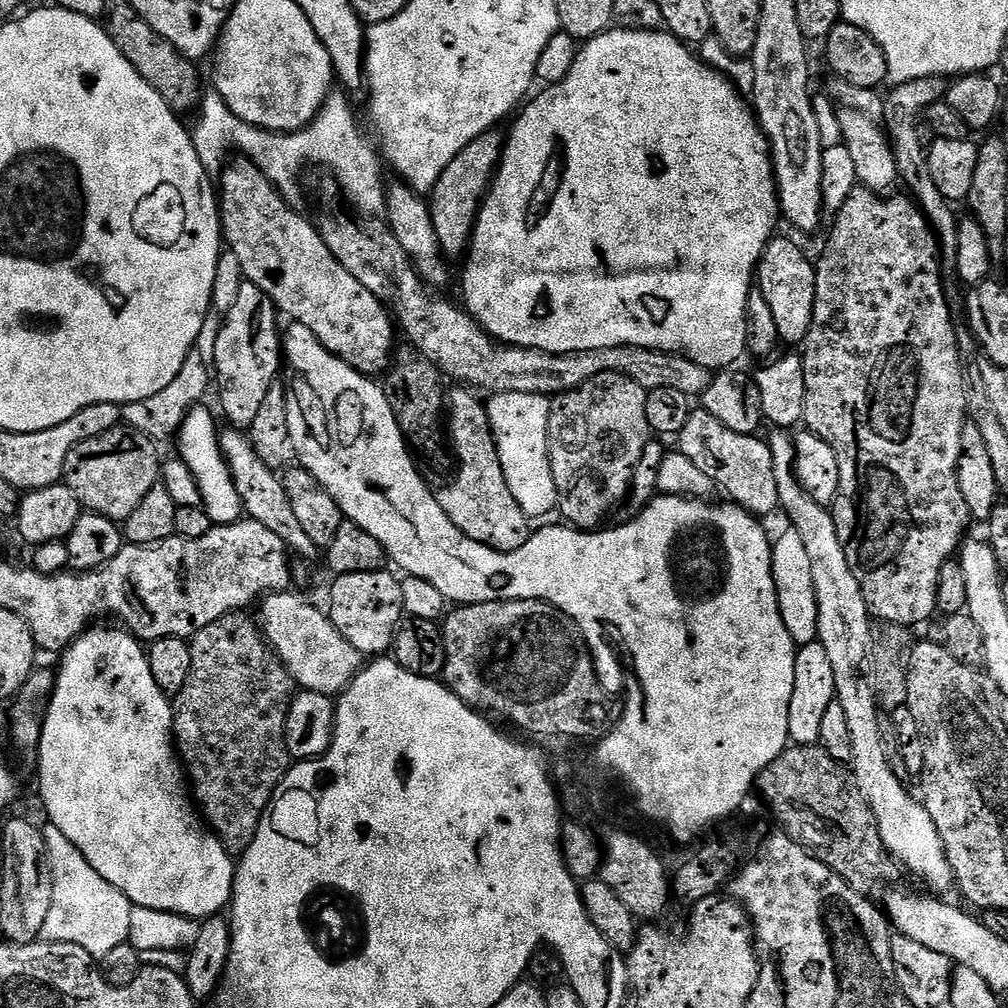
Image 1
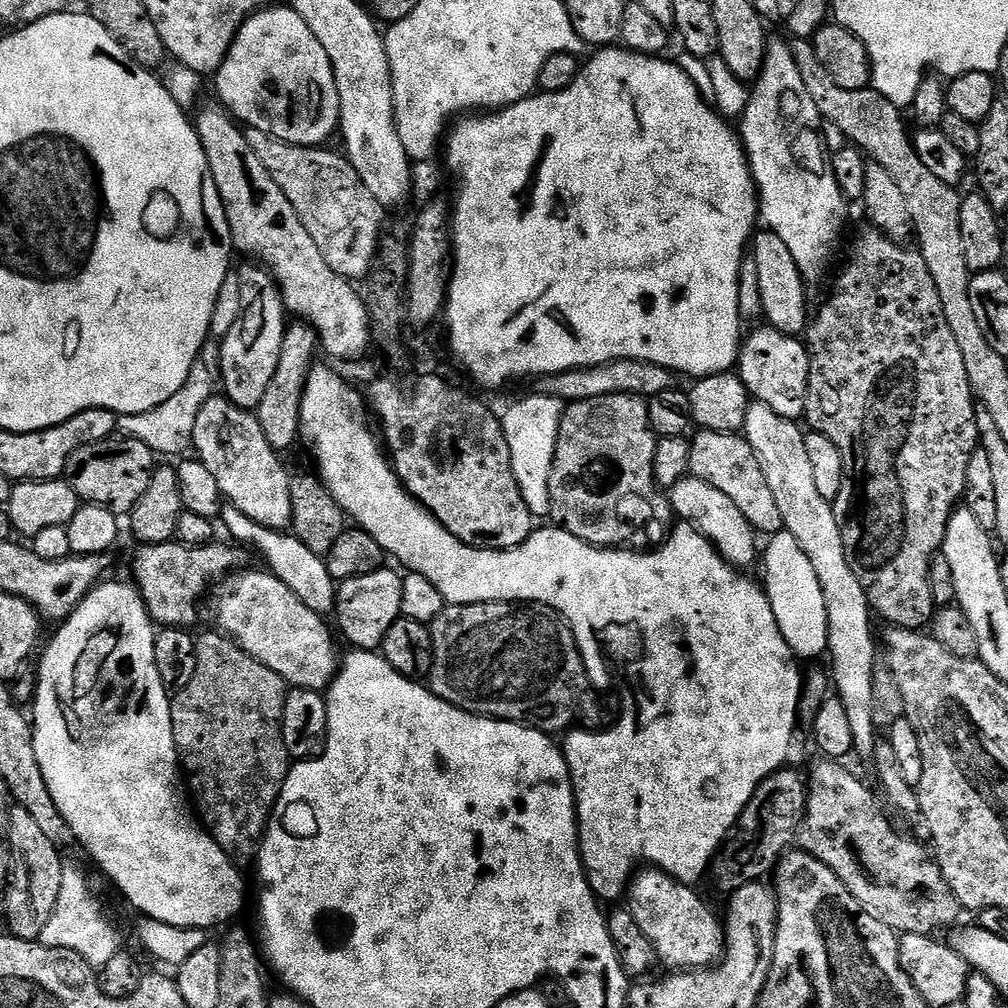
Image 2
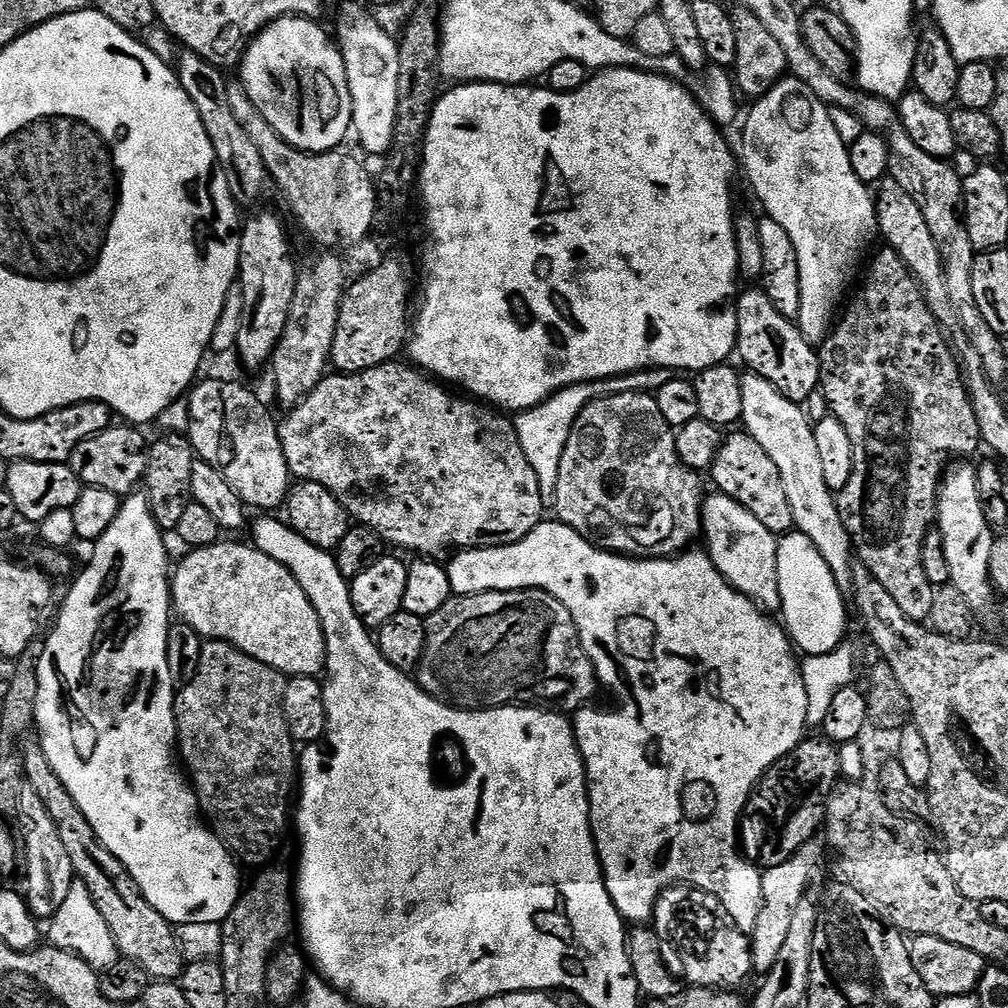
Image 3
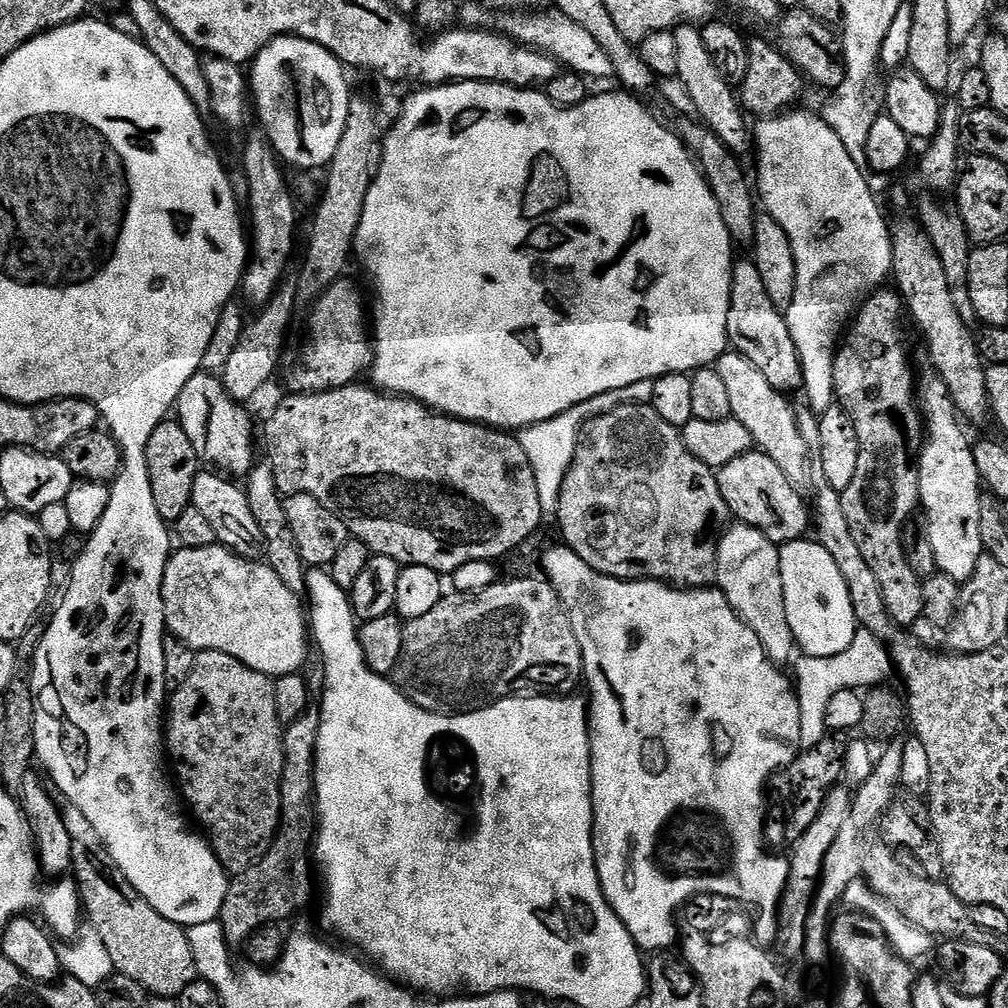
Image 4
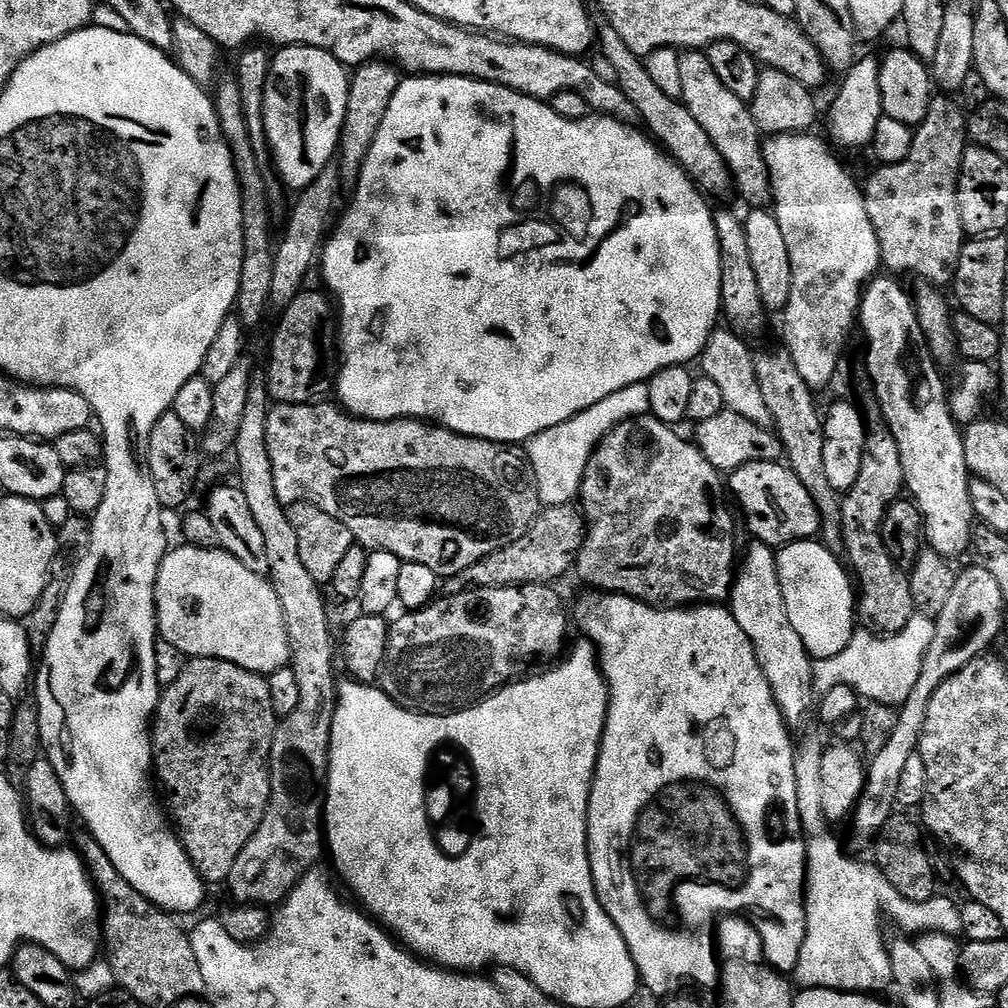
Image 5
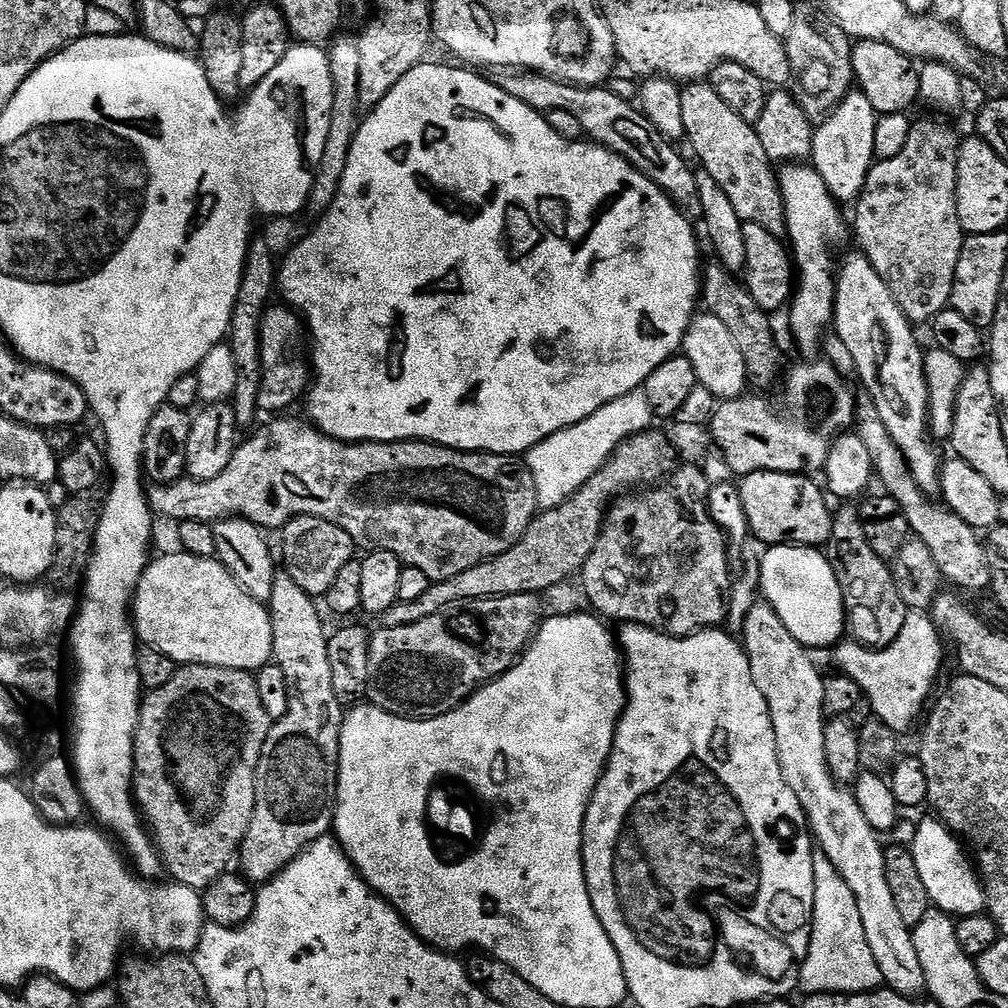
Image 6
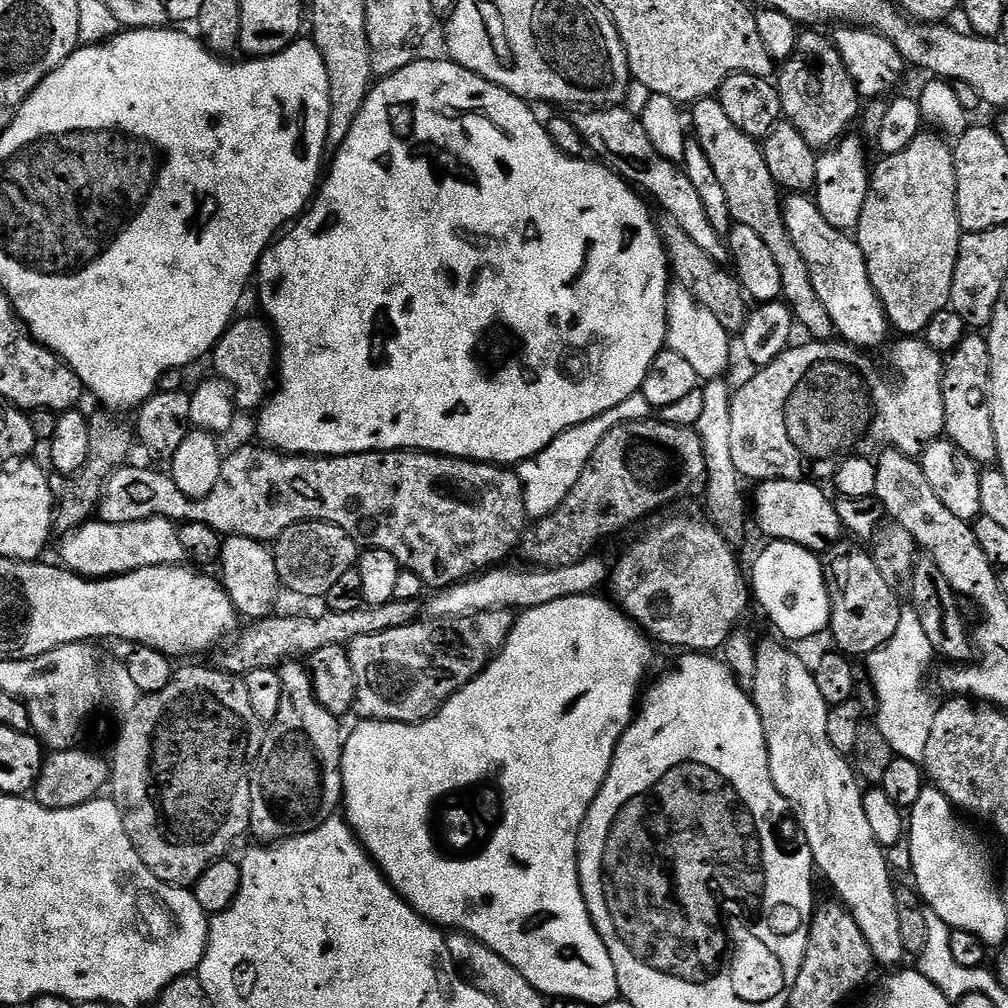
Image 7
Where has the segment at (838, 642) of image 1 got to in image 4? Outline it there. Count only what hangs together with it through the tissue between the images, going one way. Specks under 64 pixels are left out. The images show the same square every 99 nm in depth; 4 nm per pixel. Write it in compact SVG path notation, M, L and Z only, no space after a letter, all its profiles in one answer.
M723 352L714 367L722 382L726 382L726 394L730 397L732 416L742 422L746 430L750 430L753 445L770 458L774 458L774 463L782 469L786 478L790 478L792 484L807 485L810 480L810 449L802 434L798 434L796 411L793 405L788 405L789 397L770 386L770 381L760 373L758 366L754 366L754 362L747 360L741 352Z

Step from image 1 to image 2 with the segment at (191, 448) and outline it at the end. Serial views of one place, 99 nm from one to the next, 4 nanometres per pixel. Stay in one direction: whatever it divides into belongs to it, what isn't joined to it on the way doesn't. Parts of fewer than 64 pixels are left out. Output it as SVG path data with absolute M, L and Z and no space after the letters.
M228 506L223 509L223 520L225 526L228 527L229 534L233 536L229 537L236 542L253 544L268 559L267 567L271 572L279 580L286 582L286 586L290 586L290 590L294 590L296 597L304 601L306 606L310 606L310 610L321 614L328 614L333 611L338 584L332 579L327 559L321 553L310 550L310 546L302 543L296 535L289 534L284 530L269 528L266 524L260 524L257 520L250 519L249 516L242 514L234 507Z

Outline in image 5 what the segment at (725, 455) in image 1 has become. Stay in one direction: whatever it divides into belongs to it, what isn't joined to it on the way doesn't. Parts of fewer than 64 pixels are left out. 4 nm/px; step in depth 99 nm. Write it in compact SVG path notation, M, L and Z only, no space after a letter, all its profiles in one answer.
M750 462L742 466L737 472L731 473L732 492L748 519L748 528L753 532L759 543L771 546L779 550L785 544L794 544L798 540L811 540L820 531L820 515L814 506L814 498L806 494L806 486L798 482L798 478L792 473L792 469L784 462Z

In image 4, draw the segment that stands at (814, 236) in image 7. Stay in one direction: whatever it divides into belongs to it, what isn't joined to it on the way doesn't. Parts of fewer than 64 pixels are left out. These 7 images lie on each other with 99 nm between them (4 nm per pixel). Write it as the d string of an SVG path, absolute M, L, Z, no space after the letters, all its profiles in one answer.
M929 374L922 380L918 404L926 425L926 439L918 453L920 508L924 519L928 521L930 546L934 546L937 569L963 582L970 578L970 574L974 574L978 558L985 555L980 525L982 481L972 453L974 444L968 441L967 434L960 429L961 417L940 376Z

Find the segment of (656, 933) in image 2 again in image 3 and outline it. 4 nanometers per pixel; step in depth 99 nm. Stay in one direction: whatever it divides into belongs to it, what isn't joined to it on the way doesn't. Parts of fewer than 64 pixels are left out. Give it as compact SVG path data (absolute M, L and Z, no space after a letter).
M670 886L658 898L653 912L652 927L656 933L671 945L685 946L676 954L684 978L695 987L717 990L738 988L750 974L753 975L751 939L734 926L718 929L709 941L692 940L696 936L697 918L700 906L709 903L709 897L697 894L688 886Z

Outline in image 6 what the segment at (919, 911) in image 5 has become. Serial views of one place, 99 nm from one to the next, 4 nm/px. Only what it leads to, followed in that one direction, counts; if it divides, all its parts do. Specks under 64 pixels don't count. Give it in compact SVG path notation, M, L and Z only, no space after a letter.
M823 853L814 854L814 914L812 937L806 958L800 967L799 991L805 997L825 994L856 996L860 992L874 992L884 984L882 970L870 954L870 942L866 942L866 930L862 930L862 914L858 914L858 902Z

